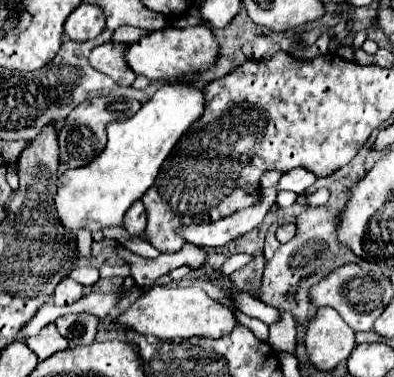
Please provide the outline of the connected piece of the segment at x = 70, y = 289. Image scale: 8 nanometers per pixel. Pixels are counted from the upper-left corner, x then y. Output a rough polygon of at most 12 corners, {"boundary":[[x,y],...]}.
{"boundary":[[65,277],[55,287],[55,305],[71,305],[83,297],[83,285]]}

